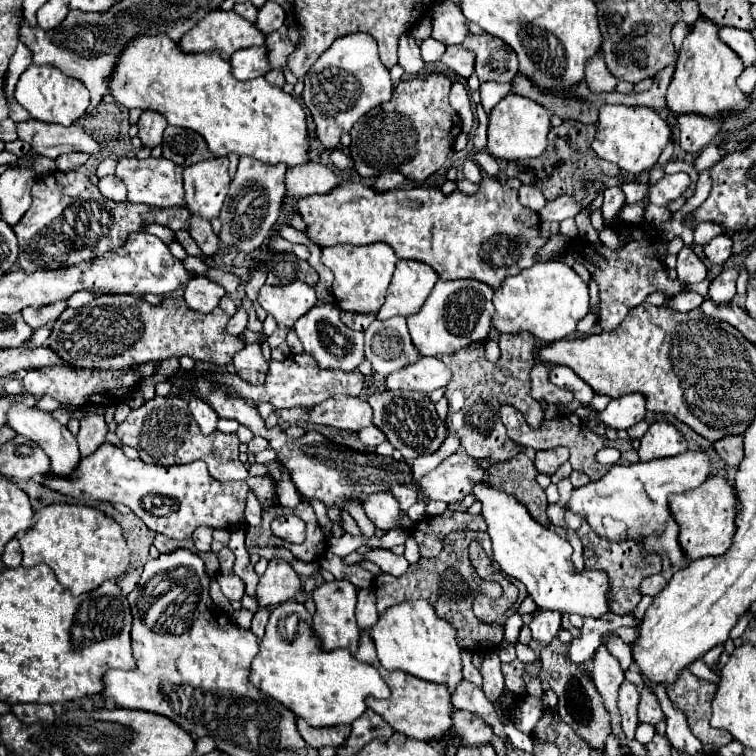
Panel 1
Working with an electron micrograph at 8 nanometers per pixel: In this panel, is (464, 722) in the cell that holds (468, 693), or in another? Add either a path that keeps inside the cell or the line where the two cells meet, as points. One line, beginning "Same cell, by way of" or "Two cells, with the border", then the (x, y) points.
Two cells, with the border (454, 710), (460, 709), (472, 713), (478, 720), (490, 725), (494, 734)

